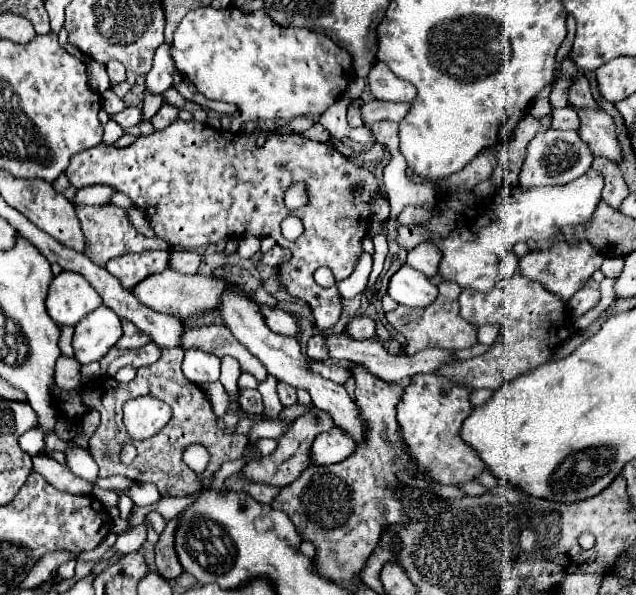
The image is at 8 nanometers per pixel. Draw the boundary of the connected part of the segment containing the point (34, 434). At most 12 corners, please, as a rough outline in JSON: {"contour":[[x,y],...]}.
{"contour":[[29,429],[19,437],[19,447],[35,455],[45,447],[45,431]]}

